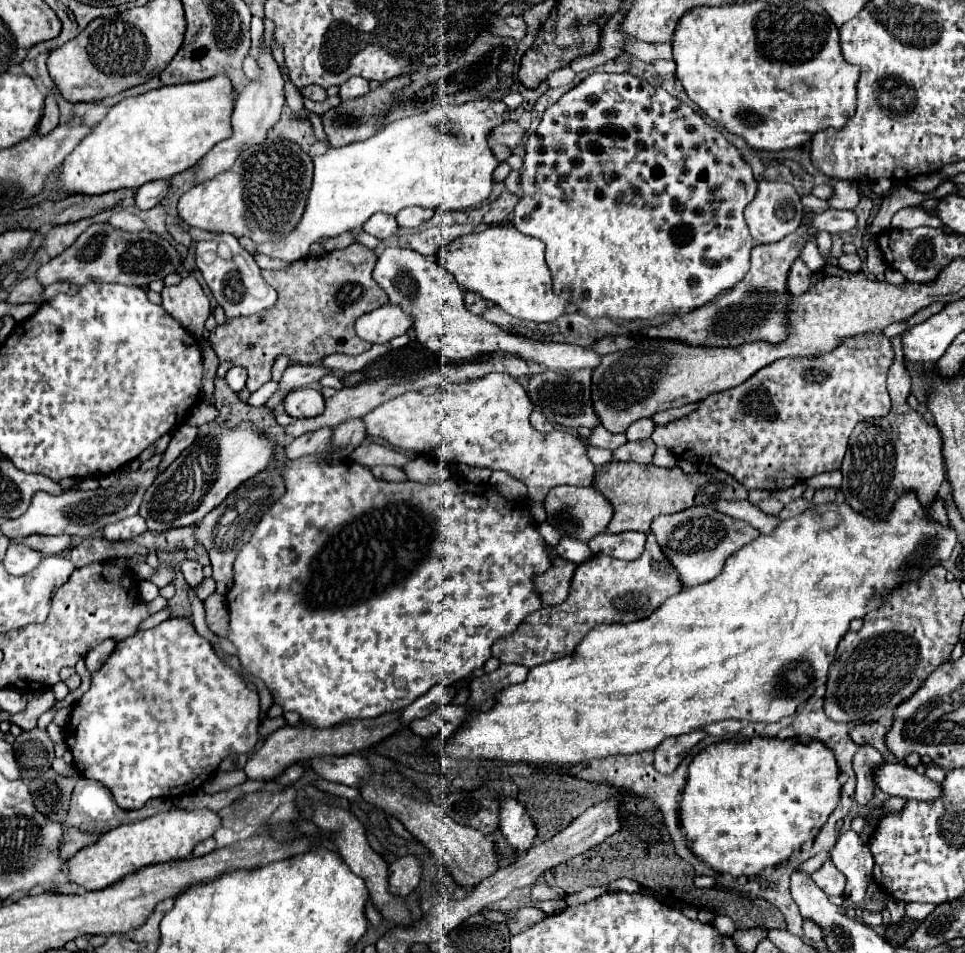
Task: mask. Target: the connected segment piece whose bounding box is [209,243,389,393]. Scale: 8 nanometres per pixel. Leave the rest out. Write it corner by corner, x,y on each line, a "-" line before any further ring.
353,243
319,259
295,261
287,271
279,271
279,299
271,309
249,317
227,317
223,325
209,331
219,363
229,361
245,367
249,373
247,389
253,393
271,379
273,361
279,355
289,355
293,363
313,365
333,353
359,355
369,351
373,343
357,337
353,325
361,315
389,303
387,293
371,277
375,261
371,249

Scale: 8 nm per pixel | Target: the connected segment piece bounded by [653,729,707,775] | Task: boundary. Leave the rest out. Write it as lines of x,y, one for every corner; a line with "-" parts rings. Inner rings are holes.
699,729
691,731
691,735
679,735
679,739
665,739
663,743
659,743
659,747
655,747
653,767
663,775
671,775
671,771
679,767
689,749
693,749
705,735
707,733

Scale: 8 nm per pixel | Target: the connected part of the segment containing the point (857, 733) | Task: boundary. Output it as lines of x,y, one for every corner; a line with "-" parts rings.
863,723
863,725
855,725
851,729
851,739
857,745
871,745
875,747
883,757
889,755
889,749
885,745
885,737
887,737
887,727
881,723

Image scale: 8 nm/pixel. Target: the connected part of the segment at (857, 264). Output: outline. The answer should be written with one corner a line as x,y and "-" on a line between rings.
857,253
853,255
841,255
839,257
839,267
843,267
845,271
861,271
861,259

